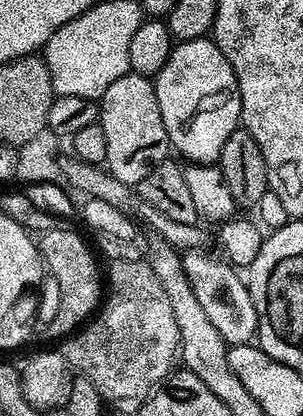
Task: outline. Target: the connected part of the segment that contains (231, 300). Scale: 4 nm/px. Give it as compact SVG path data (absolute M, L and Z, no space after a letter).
M188 249L182 255L184 272L194 289L194 297L198 297L206 317L210 317L214 329L222 333L225 343L251 343L257 338L258 313L252 294L248 291L248 284L231 263L220 257L215 259L208 253L204 249Z

